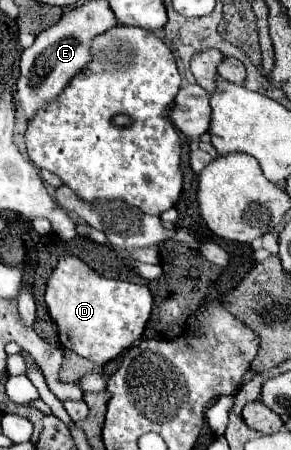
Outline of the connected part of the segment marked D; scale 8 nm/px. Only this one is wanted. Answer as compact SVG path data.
M67 256L57 262L47 280L45 304L59 328L61 346L103 368L141 338L153 308L153 296L141 284L99 276L81 258Z

